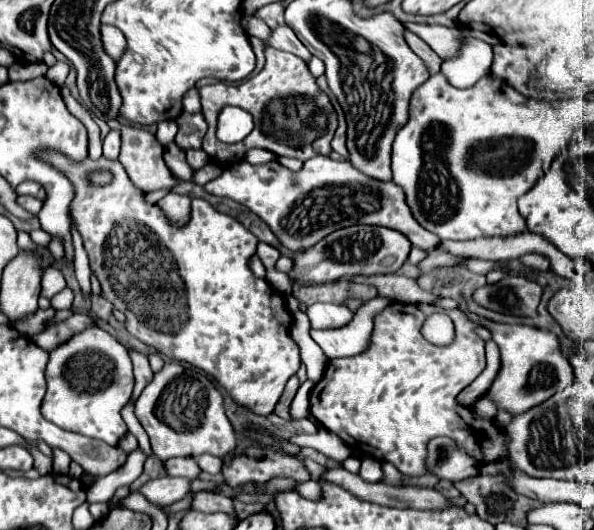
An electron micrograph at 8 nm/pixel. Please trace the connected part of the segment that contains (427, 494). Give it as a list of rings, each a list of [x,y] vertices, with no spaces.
[[[333,468],[325,476],[325,480],[335,482],[355,496],[363,500],[371,500],[381,506],[395,506],[395,508],[417,508],[417,510],[437,510],[437,508],[451,508],[453,504],[435,488],[423,486],[387,486],[387,484],[371,484],[365,482],[359,474],[351,474],[345,468]]]

